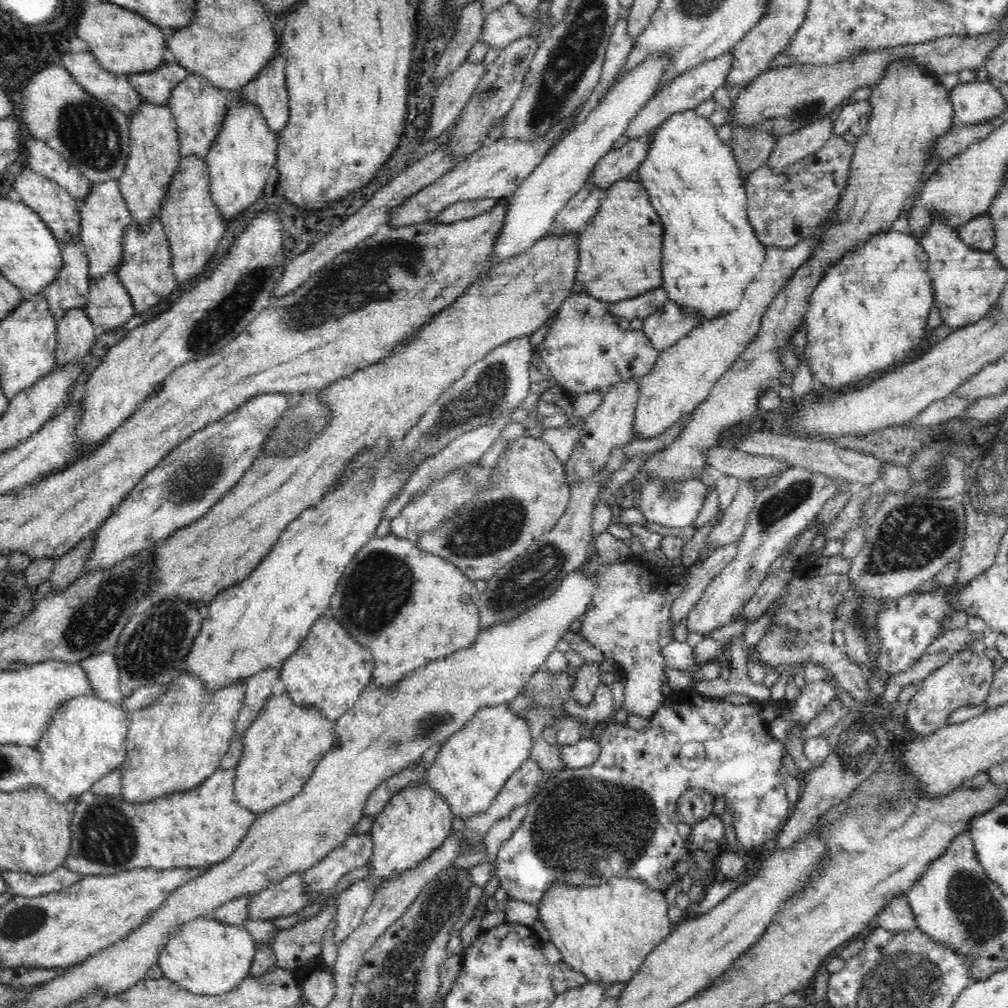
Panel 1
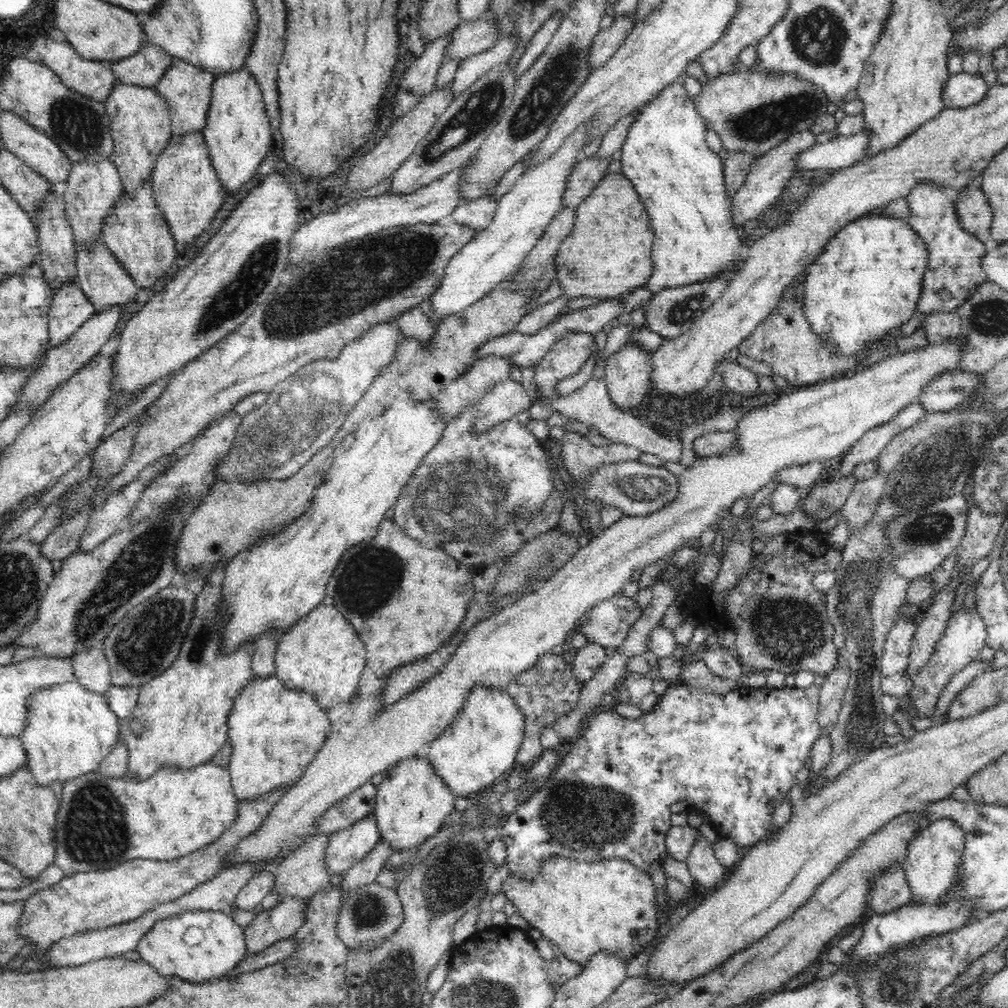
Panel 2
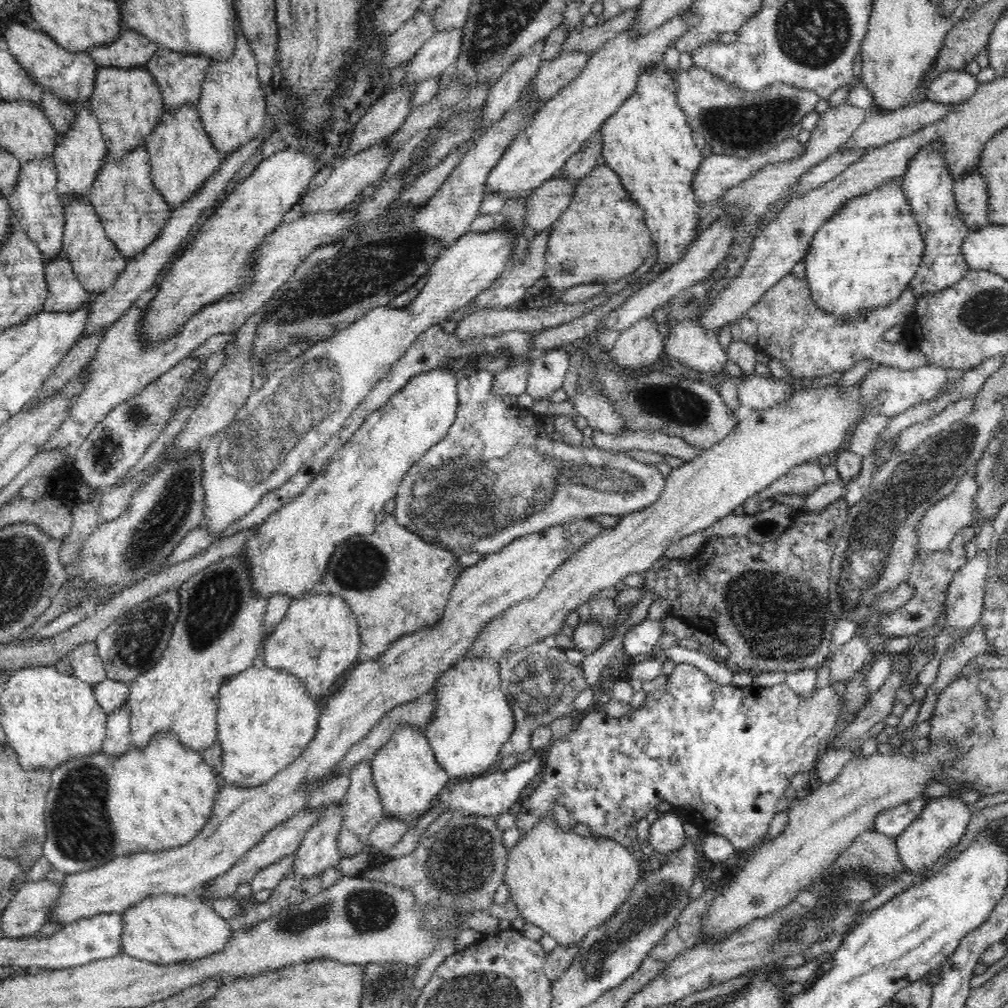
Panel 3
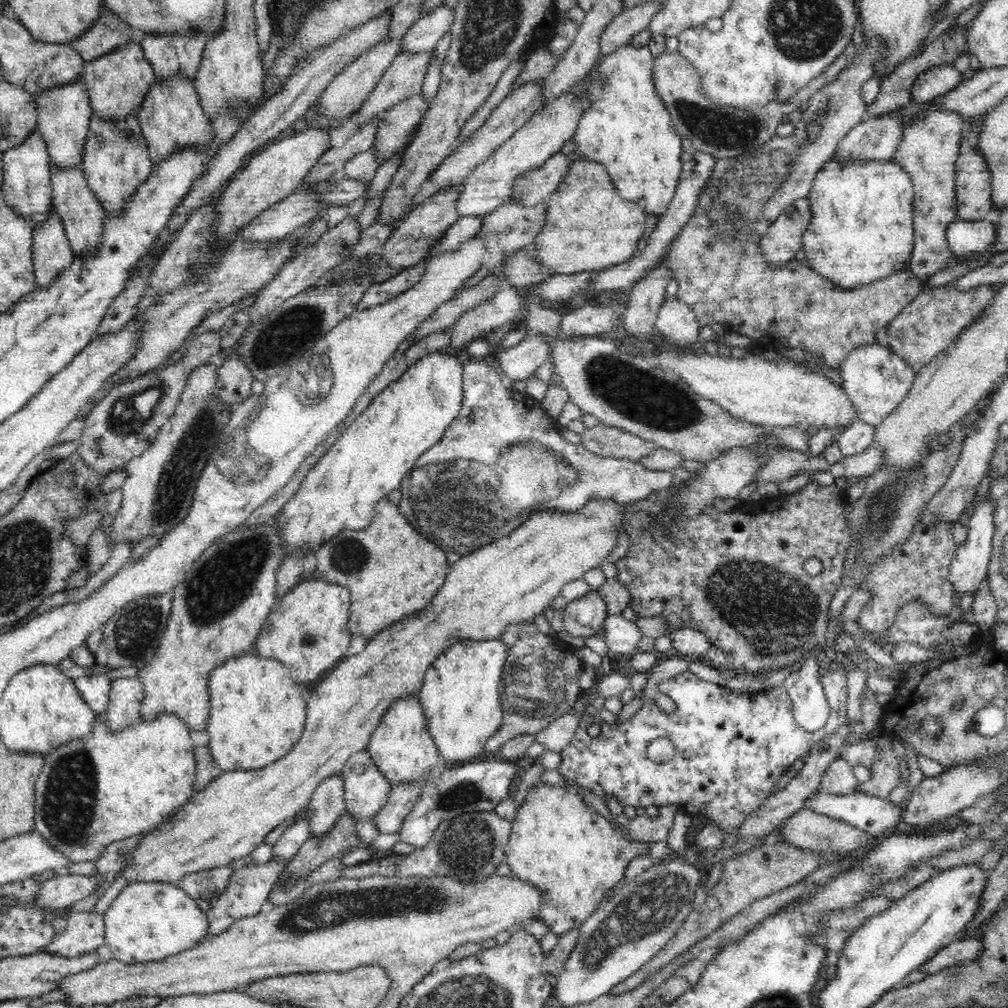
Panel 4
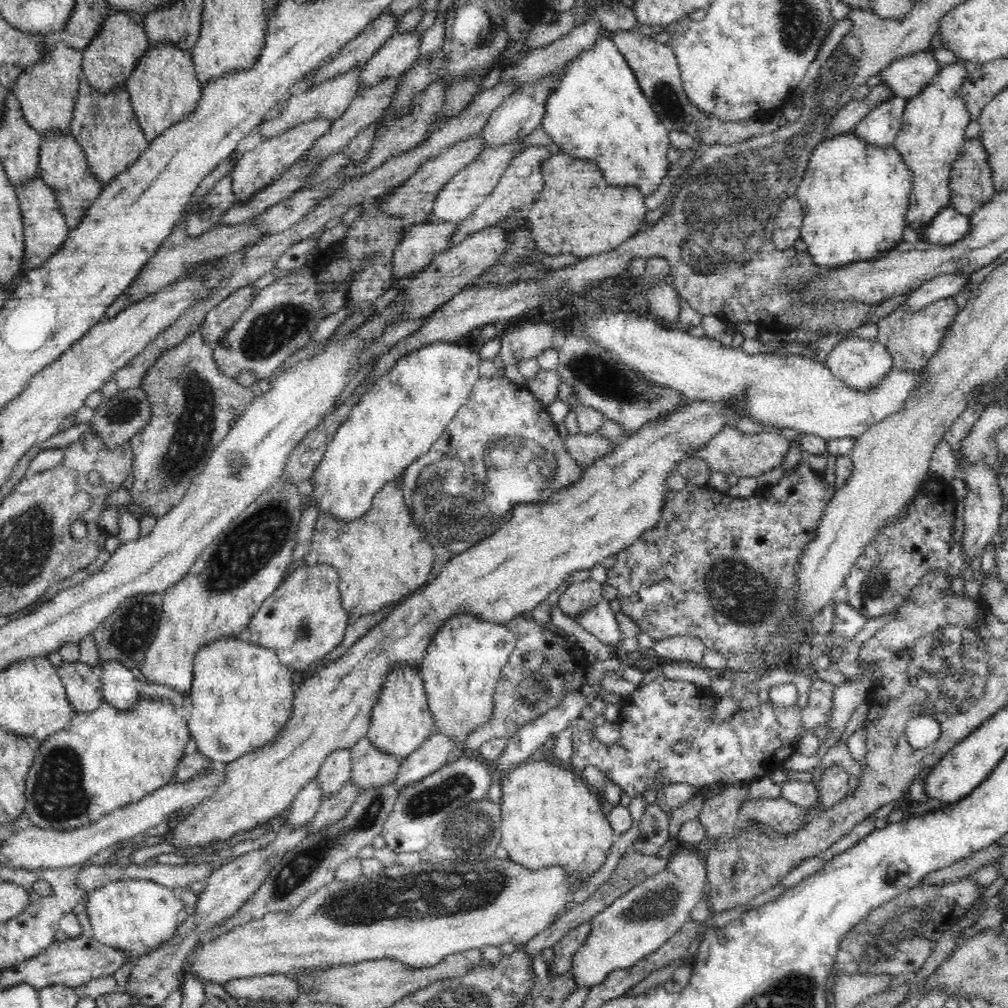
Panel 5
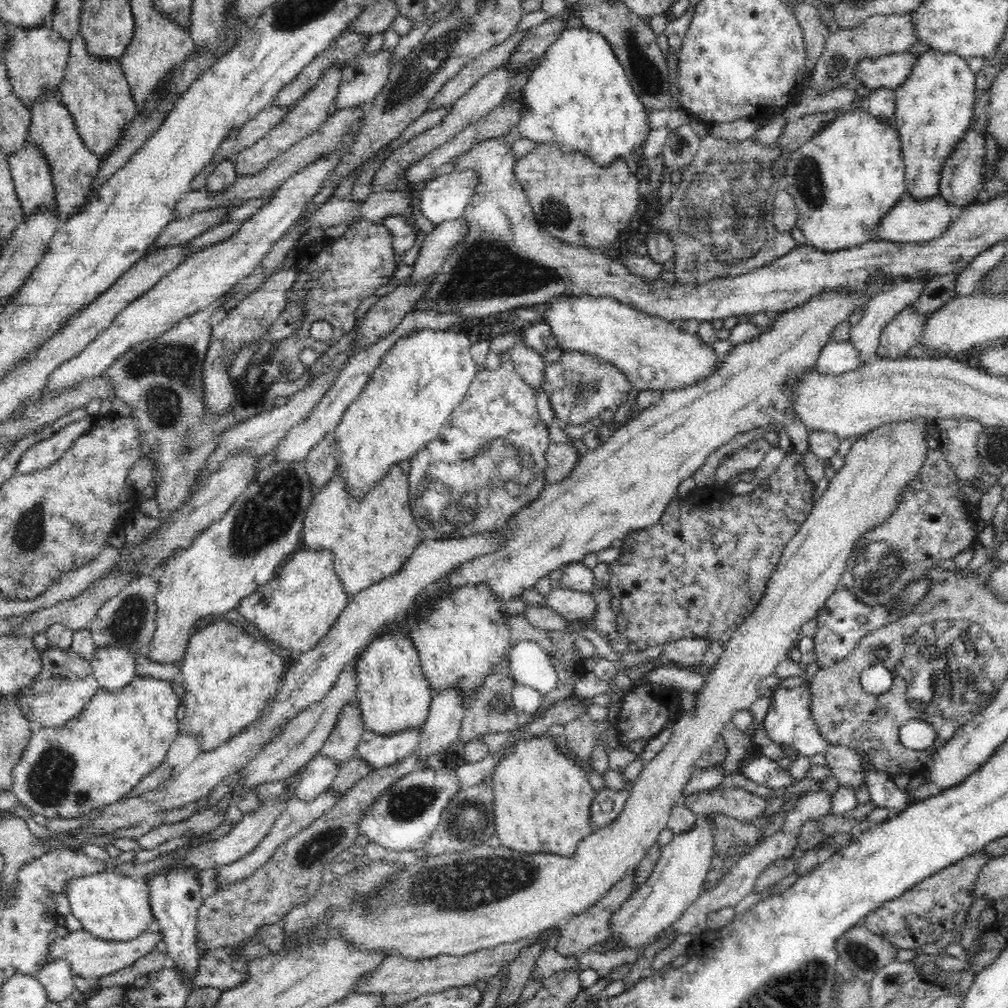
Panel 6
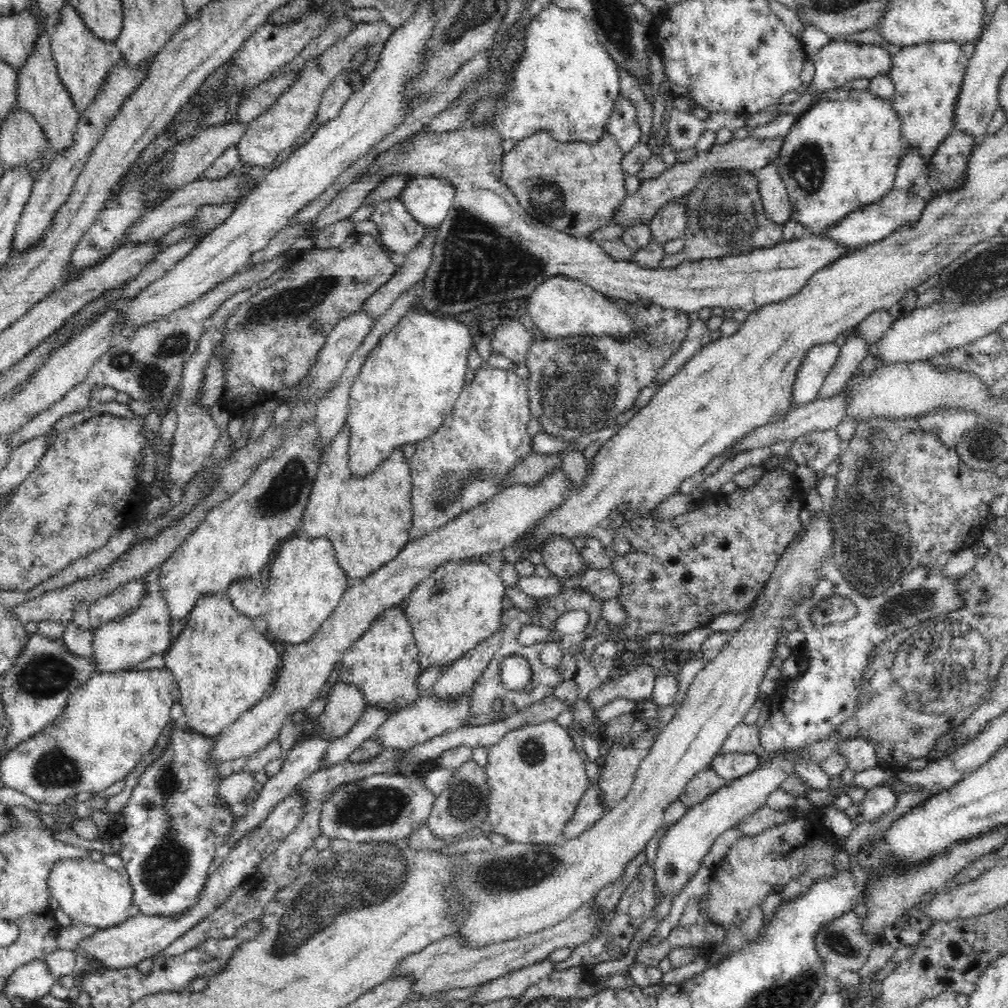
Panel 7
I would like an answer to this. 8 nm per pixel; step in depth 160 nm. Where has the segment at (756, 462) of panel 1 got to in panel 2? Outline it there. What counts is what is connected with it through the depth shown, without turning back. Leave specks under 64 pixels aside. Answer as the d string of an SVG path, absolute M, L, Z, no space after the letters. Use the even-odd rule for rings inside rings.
M590 377L590 379L584 384L584 386L582 386L582 388L575 390L574 392L572 392L571 394L568 394L568 396L554 396L554 398L550 398L550 400L538 400L538 402L534 402L535 403L539 403L541 405L548 405L553 409L554 411L558 411L559 413L562 413L568 417L570 417L573 420L577 420L583 427L583 429L585 429L588 426L596 426L596 428L598 428L598 432L600 432L600 435L604 435L606 438L608 438L608 440L611 440L612 443L618 443L618 444L629 444L630 446L636 447L638 448L638 450L641 450L641 452L646 452L646 454L656 454L656 456L658 456L659 458L661 458L661 460L663 462L679 462L681 454L682 454L682 441L672 438L672 439L668 439L668 438L664 438L663 436L658 435L655 431L654 428L652 428L652 426L648 425L639 415L638 413L634 413L634 412L628 412L628 411L624 411L624 409L618 407L618 405L616 405L616 403L614 403L614 401L612 400L612 397L610 397L610 393L608 393L608 389L606 388L606 381L604 379L600 379L600 378L593 378Z

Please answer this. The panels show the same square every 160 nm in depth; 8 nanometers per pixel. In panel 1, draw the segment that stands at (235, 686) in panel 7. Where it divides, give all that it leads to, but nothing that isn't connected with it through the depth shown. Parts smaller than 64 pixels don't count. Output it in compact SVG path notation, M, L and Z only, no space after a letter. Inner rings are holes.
M287 692L280 695L272 693L258 716L255 716L252 724L240 736L243 742L242 760L235 768L234 781L235 795L240 805L260 814L296 796L310 778L310 773L317 768L318 762L334 746L334 725L335 723L328 720L320 709L296 704Z

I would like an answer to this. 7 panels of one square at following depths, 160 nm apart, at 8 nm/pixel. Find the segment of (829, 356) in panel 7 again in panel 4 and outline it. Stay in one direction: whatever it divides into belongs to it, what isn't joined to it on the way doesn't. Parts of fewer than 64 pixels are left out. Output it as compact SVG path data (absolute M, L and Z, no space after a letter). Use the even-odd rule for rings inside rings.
M874 343L852 349L837 368L846 394L856 409L856 418L866 424L877 425L905 399L913 387L917 372L890 347Z

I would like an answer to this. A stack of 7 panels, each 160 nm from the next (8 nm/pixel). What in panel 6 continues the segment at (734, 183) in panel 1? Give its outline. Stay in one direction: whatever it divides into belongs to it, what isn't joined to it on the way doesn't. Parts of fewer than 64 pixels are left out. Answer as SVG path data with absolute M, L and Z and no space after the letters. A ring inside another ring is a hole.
M570 23L568 28L564 28L564 32L560 34L560 38L544 51L544 54L541 55L540 62L538 62L536 68L532 70L532 74L530 74L530 78L528 78L528 83L526 83L525 87L521 90L520 97L527 105L527 109L522 109L519 114L517 125L514 128L515 135L518 135L520 138L524 137L528 140L532 140L537 144L556 143L564 152L582 152L590 156L590 158L594 159L594 161L600 165L613 163L613 160L616 159L624 159L624 161L627 162L627 158L632 155L636 155L636 158L639 159L644 144L652 131L652 128L650 128L647 123L646 106L644 106L644 104L640 102L638 96L636 96L630 81L628 81L628 77L626 77L626 72L620 65L620 62L618 61L613 49L610 47L610 44L598 34L598 32L586 29L577 23Z

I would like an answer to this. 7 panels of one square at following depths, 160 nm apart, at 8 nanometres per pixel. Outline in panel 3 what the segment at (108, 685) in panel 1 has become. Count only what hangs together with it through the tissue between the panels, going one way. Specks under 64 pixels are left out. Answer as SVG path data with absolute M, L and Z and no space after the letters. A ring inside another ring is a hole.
M88 641L75 646L68 657L76 678L92 686L107 679L104 660L99 657L96 642Z

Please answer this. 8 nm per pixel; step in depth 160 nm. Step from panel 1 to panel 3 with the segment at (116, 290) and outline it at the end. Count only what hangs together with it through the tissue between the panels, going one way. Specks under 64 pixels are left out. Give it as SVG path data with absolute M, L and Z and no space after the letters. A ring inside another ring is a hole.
M64 195L61 196L61 203L65 208L63 250L67 253L82 287L93 296L104 294L110 290L110 286L116 282L116 277L124 270L127 258L108 238L106 229L88 198Z

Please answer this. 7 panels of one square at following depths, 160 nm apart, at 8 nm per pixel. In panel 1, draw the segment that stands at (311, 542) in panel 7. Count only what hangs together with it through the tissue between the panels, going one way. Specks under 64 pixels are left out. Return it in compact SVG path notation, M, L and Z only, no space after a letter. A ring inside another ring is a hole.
M322 615L310 633L298 645L293 655L287 656L279 670L279 678L286 685L286 692L296 704L316 707L332 722L350 710L372 676L374 659L370 651L352 638L337 618Z

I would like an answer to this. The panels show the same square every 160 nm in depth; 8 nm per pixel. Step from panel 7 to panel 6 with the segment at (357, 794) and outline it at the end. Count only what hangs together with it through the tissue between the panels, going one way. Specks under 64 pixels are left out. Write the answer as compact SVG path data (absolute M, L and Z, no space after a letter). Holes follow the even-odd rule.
M416 769L390 785L377 801L365 810L357 822L357 830L366 836L369 842L384 848L402 852L423 848L453 796L466 786L455 778L454 769Z

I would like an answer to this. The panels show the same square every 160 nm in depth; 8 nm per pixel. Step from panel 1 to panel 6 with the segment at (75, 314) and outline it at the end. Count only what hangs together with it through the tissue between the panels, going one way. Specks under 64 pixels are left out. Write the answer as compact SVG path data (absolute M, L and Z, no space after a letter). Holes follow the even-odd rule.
M29 142L7 161L24 215L42 207L56 211L56 189L50 165L39 147Z

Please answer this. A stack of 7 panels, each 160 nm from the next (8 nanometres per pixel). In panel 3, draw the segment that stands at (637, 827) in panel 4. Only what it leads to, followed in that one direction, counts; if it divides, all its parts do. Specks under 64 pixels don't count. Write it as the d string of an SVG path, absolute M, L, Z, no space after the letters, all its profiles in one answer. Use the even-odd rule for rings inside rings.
M666 806L661 816L651 823L648 835L649 845L661 856L677 851L686 837L683 819L676 809Z

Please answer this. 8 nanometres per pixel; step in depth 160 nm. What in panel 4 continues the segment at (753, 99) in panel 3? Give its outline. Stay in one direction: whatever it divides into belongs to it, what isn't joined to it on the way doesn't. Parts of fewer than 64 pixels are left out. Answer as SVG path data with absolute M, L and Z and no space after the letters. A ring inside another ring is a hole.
M664 51L658 58L654 58L652 75L654 75L655 89L670 113L674 131L682 139L691 140L697 151L715 157L730 158L760 148L768 140L776 139L776 129L788 122L788 114L798 110L802 104L806 104L818 89L831 81L831 76L838 76L848 66L847 60L846 54L840 54L818 78L814 78L810 84L800 88L790 98L770 100L764 106L748 110L714 104L704 96L700 88L700 73L679 51Z

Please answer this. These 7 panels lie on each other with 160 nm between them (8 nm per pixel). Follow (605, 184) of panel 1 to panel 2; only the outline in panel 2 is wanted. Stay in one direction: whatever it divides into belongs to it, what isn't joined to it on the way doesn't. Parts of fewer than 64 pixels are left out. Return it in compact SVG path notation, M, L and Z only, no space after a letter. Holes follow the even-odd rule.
M590 153L571 168L567 176L566 190L562 196L562 208L577 207L598 186L608 172L611 159L619 160L619 155L600 160Z

